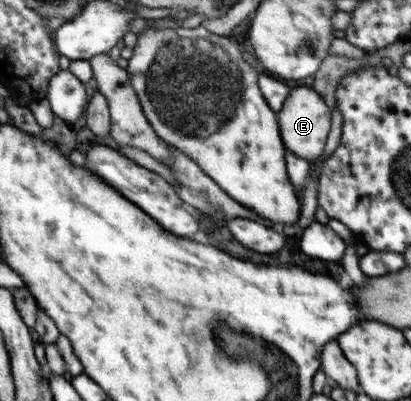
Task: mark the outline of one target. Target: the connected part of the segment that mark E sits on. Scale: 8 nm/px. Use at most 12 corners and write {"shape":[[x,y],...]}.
{"shape":[[296,87],[277,113],[288,152],[322,155],[331,112],[312,87]]}

